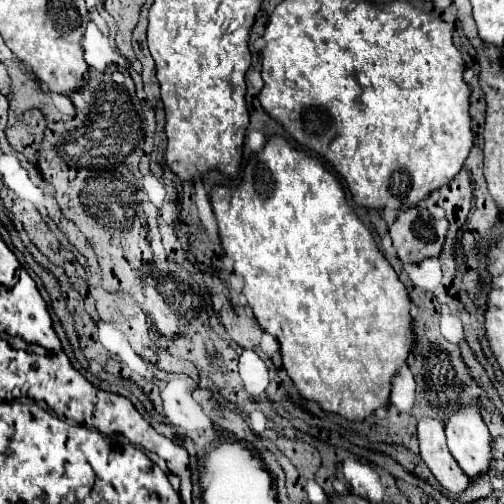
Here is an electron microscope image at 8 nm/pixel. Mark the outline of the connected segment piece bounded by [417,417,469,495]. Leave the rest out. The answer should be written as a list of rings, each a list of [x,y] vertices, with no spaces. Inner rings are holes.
[[[421,419],[417,425],[419,433],[419,449],[421,459],[429,467],[429,471],[435,475],[435,479],[453,495],[463,493],[469,487],[467,477],[463,477],[459,465],[455,465],[455,459],[451,457],[447,445],[445,445],[445,433],[443,423],[435,419]]]

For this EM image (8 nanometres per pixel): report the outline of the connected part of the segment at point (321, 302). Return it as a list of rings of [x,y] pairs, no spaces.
[[[275,135],[257,153],[257,161],[249,163],[245,167],[245,183],[237,185],[237,187],[215,187],[215,191],[211,195],[211,205],[213,205],[213,213],[217,217],[217,223],[219,223],[221,247],[225,251],[225,255],[233,259],[233,271],[243,277],[243,295],[247,297],[247,303],[249,303],[255,319],[263,327],[263,331],[267,331],[269,335],[273,335],[279,341],[283,367],[285,367],[287,375],[291,377],[299,395],[303,399],[319,403],[323,411],[335,413],[347,421],[363,421],[371,413],[375,413],[377,409],[387,407],[393,377],[399,373],[401,367],[407,365],[407,357],[413,347],[413,331],[411,331],[411,315],[409,315],[411,299],[409,299],[405,285],[399,281],[397,273],[389,265],[389,261],[377,249],[375,239],[369,233],[369,229],[359,221],[359,217],[347,205],[341,183],[325,169],[325,165],[321,161],[311,159],[307,153],[293,149],[287,139]]]

